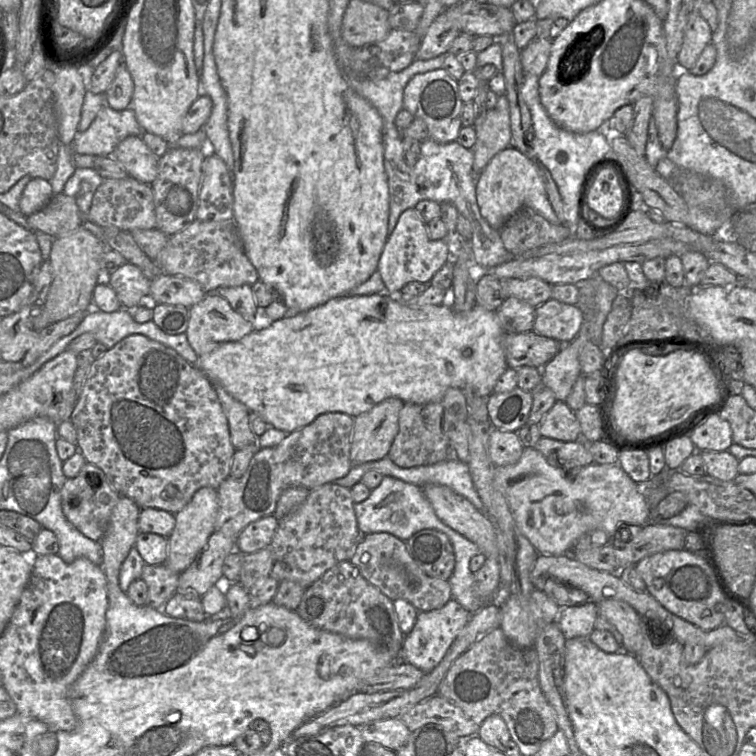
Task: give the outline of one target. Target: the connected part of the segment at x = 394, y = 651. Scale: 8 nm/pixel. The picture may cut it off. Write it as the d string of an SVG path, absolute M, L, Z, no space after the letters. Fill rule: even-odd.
M348 560L337 563L311 584L305 590L295 611L304 621L315 628L351 639L366 639L389 654L393 660L401 659L405 635L399 627L393 601L364 579L359 569Z

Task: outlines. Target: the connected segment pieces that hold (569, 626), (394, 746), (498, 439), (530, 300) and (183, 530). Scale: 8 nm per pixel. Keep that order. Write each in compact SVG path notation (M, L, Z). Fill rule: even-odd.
M587 602L582 605L561 608L557 624L566 640L576 637L589 637L595 630L598 617L597 603Z
M399 718L376 720L361 727L366 742L377 742L394 752L398 751L408 740L411 731Z
M492 429L489 439L490 459L496 466L507 466L516 463L524 450L524 446L513 431Z
M510 278L503 283L507 297L516 297L535 308L551 298L552 285L539 278Z
M202 487L180 511L175 513L175 527L168 537L168 555L164 563L170 570L182 573L203 550L210 535L215 531L218 509L217 489Z

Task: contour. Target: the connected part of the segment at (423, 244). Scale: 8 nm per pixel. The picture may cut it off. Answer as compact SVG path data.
M409 208L400 214L393 232L387 237L376 270L381 275L385 292L393 293L413 281L429 284L434 274L451 258L452 244L447 239L431 240L427 223L415 208Z

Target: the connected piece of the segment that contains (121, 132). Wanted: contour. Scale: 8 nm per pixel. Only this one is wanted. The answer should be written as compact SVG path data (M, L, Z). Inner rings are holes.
M104 104L88 129L78 133L71 146L74 154L112 156L117 145L126 137L141 137L143 133L132 109L128 107L122 111L116 111Z

